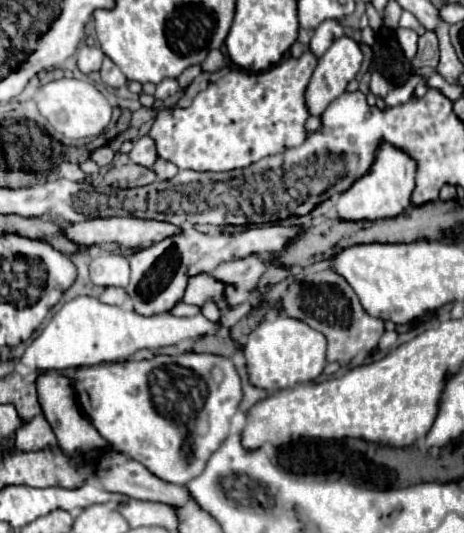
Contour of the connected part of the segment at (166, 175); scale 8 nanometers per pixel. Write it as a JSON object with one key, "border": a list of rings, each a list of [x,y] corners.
{"border":[[[160,157],[156,159],[156,163],[154,163],[152,169],[156,171],[158,179],[172,179],[178,173],[178,167],[174,163],[168,163],[166,159],[160,159]]]}

